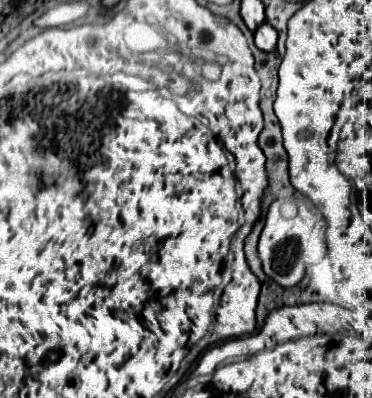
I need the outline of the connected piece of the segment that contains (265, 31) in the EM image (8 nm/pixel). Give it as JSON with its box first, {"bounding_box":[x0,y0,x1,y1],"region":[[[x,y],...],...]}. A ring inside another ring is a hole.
{"bounding_box":[254,22,278,52],"region":[[[262,22],[260,28],[254,32],[254,42],[264,52],[270,52],[276,48],[276,38],[278,38],[278,34],[268,22]]]}

